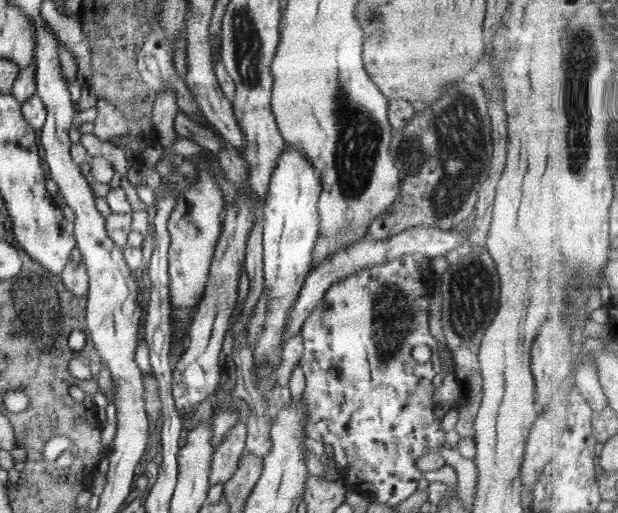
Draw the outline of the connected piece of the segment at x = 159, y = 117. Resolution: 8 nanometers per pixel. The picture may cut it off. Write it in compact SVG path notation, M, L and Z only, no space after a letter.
M165 87L164 91L156 95L157 97L152 111L152 122L160 135L159 138L162 147L171 149L177 140L176 132L174 132L173 128L174 119L176 114L179 113L176 95L174 95L170 87Z

